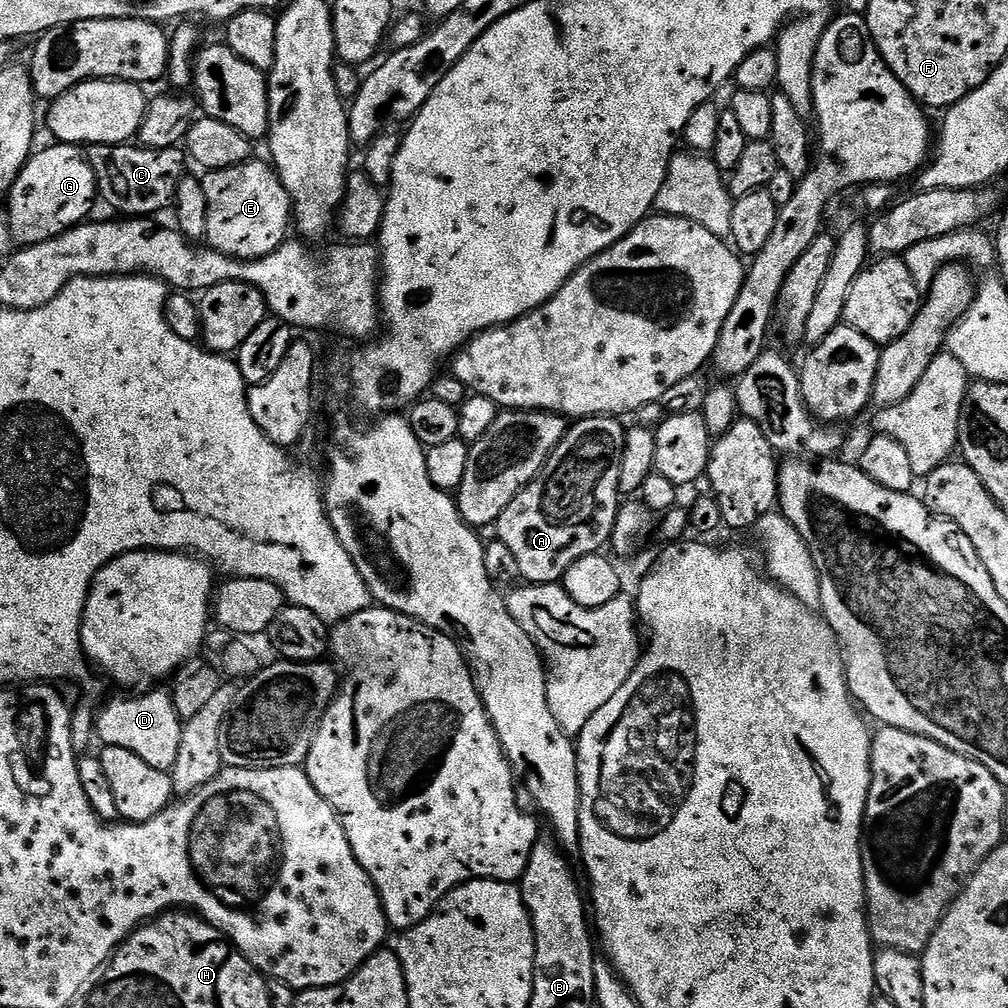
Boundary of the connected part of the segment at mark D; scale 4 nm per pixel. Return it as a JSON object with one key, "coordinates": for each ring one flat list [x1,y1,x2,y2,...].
{"coordinates":[[144,690,139,694,128,694,125,700,110,701,96,716,96,736,101,745,130,750,130,754,138,754,142,762,154,766,154,770,171,773,174,762,178,762,184,724,176,713,171,691,152,691,156,690]]}

